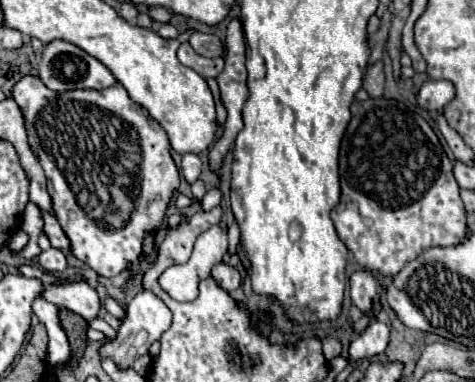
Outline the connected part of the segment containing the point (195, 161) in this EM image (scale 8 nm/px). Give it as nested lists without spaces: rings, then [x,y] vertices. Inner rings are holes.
[[[185,154],[183,156],[183,164],[181,164],[181,170],[183,170],[183,178],[187,180],[187,184],[193,184],[199,180],[201,176],[201,160],[199,156],[195,154]]]

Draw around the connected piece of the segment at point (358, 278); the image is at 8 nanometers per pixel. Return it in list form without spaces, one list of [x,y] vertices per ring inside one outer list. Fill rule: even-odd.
[[[361,270],[351,276],[351,300],[363,312],[363,316],[369,314],[375,294],[377,294],[377,280],[371,272]]]

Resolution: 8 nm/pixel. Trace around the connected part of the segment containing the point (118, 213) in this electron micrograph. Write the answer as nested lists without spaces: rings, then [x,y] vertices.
[[[23,76],[15,88],[13,88],[13,100],[17,102],[17,106],[21,108],[23,112],[23,118],[25,118],[25,128],[27,128],[27,134],[29,134],[29,146],[33,150],[33,154],[37,156],[39,164],[43,166],[45,170],[45,176],[47,176],[47,190],[51,192],[51,198],[53,198],[53,208],[55,208],[55,216],[63,228],[63,232],[67,234],[67,238],[71,240],[71,252],[85,264],[89,264],[99,276],[105,276],[105,278],[113,278],[117,274],[121,274],[123,270],[127,270],[141,254],[141,246],[143,246],[143,236],[145,232],[149,232],[151,228],[159,230],[161,226],[161,220],[165,216],[165,210],[167,210],[167,204],[173,196],[173,192],[177,190],[179,186],[179,172],[177,172],[177,166],[171,158],[171,146],[169,146],[169,140],[167,140],[167,134],[165,130],[159,126],[159,122],[155,122],[149,112],[135,104],[127,90],[121,86],[121,84],[115,84],[107,90],[69,90],[69,92],[53,92],[49,90],[39,78],[35,76]]]

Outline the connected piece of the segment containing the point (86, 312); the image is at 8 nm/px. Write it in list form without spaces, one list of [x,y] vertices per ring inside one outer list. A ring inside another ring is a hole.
[[[21,266],[21,274],[29,278],[41,278],[45,284],[43,298],[59,308],[67,308],[85,320],[97,318],[101,310],[99,294],[89,284],[67,284],[59,276],[47,274],[35,266]]]

